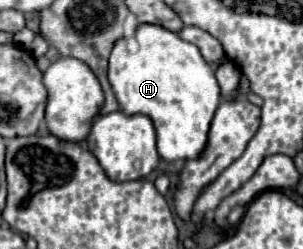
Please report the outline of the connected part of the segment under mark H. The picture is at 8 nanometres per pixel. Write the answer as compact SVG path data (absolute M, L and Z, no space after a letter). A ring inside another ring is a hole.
M142 24L142 26L138 26L134 40L116 42L116 46L110 54L108 80L112 84L120 110L126 116L144 114L152 120L152 124L156 128L156 136L158 136L158 154L162 160L176 162L176 160L196 160L202 156L206 142L208 142L210 122L220 104L220 86L216 82L214 70L202 58L200 50L194 44L182 40L178 34L174 34L162 26Z

